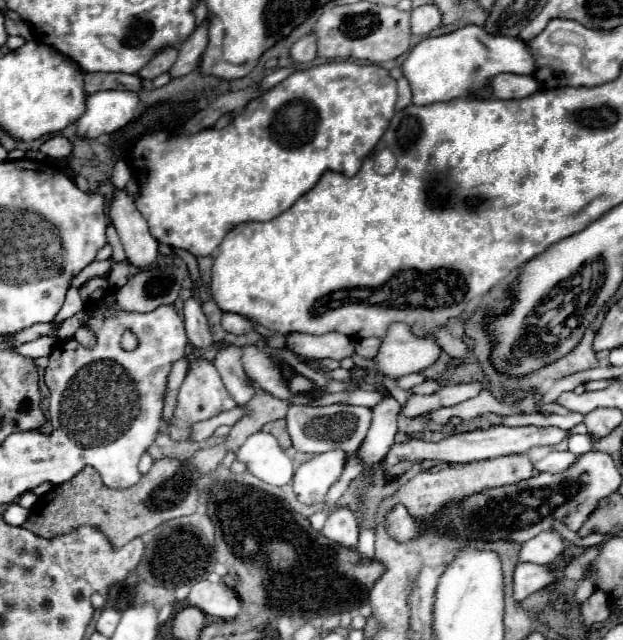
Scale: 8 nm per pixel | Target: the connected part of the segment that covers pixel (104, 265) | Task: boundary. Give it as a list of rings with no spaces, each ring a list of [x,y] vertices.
[[[93,261],[81,273],[73,278],[71,285],[80,288],[87,280],[96,276],[108,276],[112,270],[113,261]]]

